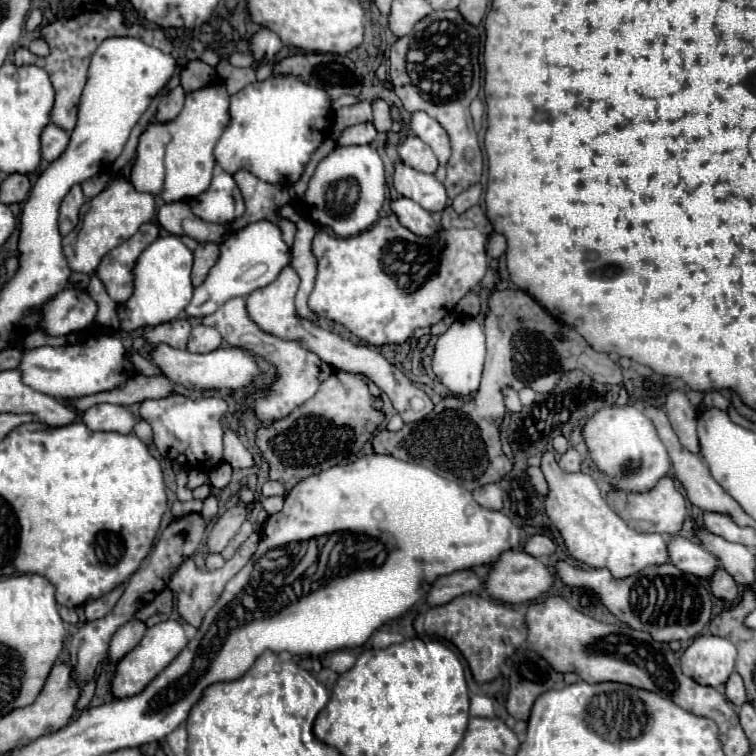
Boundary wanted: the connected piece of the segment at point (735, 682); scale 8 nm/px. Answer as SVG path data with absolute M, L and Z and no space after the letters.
M733 672L733 674L729 676L725 696L727 696L737 708L747 702L747 692L745 692L745 686L743 686L743 678L741 678L737 672Z

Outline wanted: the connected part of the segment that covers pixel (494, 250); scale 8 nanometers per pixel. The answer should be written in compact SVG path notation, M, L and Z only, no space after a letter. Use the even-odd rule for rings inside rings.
M493 232L493 234L489 236L489 240L487 240L487 254L489 254L491 258L499 258L505 250L507 250L507 240L505 240L505 236L499 234L499 232Z

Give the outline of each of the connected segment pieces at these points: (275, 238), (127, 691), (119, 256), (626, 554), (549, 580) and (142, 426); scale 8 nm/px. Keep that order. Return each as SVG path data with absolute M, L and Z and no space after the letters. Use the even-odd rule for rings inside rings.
M259 220L247 224L245 228L229 234L229 238L221 244L219 262L211 268L211 274L203 282L203 286L195 288L195 294L185 308L185 312L193 318L203 318L213 314L223 302L235 296L247 296L257 288L271 284L279 272L289 266L291 248L285 244L281 228L271 220Z
M169 618L151 626L143 636L143 640L115 664L115 674L111 678L111 694L115 698L127 698L141 692L147 686L147 682L151 682L183 650L185 644L187 644L187 638L179 622Z
M147 222L127 242L123 242L121 246L117 246L115 250L103 256L97 268L97 274L115 302L125 304L131 298L133 268L137 264L137 258L147 248L145 240L157 240L157 238L159 238L159 226L153 222Z
M545 452L541 458L541 470L549 484L549 496L545 500L547 514L573 558L593 568L607 568L615 578L627 578L647 566L661 566L669 562L667 540L661 534L641 534L631 530L603 500L597 484L589 474L567 474L557 466L555 454Z
M507 550L499 556L499 562L495 562L495 566L491 568L485 586L489 596L495 600L509 602L509 604L523 604L545 594L553 586L553 582L555 582L555 574L551 572L549 566L541 564L537 558L533 558L523 550Z
M143 420L143 422L139 422L139 426L135 426L135 436L137 438L141 438L149 448L153 448L153 432L151 432L151 426Z

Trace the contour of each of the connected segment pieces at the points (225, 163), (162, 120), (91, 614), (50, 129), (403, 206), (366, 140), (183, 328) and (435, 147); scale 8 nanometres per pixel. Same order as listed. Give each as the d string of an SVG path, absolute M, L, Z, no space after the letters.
M279 74L263 82L253 82L231 96L229 116L229 124L215 146L215 160L219 166L229 174L245 168L269 184L285 186L301 178L311 154L325 140L331 98L327 90L303 82L301 76Z
M177 86L175 90L171 90L167 96L161 98L161 104L157 106L157 114L155 114L155 120L159 124L167 124L167 122L173 122L179 112L183 110L183 104L185 104L185 90L181 86Z
M117 586L117 588L113 588L111 592L103 594L101 598L87 602L87 604L85 604L85 616L87 616L87 620L99 620L99 618L107 616L107 614L113 610L115 602L121 598L123 590L125 590L125 586Z
M55 124L45 126L41 134L41 154L45 160L53 162L55 158L59 158L65 152L67 144L69 144L69 134L63 128Z
M409 198L393 200L391 210L399 216L399 222L403 222L403 226L407 226L411 232L415 232L423 238L431 238L437 232L441 232L441 224L433 218L433 214L423 210L417 202L413 202Z
M367 122L367 124L359 124L359 126L351 126L351 128L343 130L337 144L341 144L341 146L371 144L375 138L377 138L377 130L375 130L375 126L371 122Z
M173 320L173 322L165 322L165 324L151 328L145 336L147 336L149 344L153 344L153 346L159 342L165 342L173 348L183 350L187 346L189 330L191 330L191 324L187 320Z
M415 112L411 116L411 130L427 144L431 146L433 154L437 156L439 164L445 166L449 156L451 156L451 146L449 146L449 136L447 132L443 130L443 126L431 118L429 114L425 112Z

